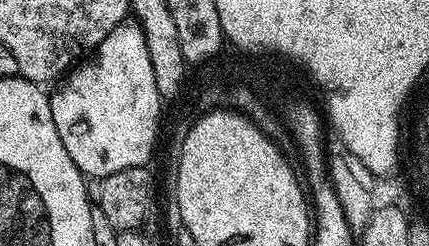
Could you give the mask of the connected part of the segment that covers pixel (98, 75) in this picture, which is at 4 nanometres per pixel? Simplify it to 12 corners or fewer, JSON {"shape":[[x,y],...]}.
{"shape":[[139,23],[69,71],[50,114],[85,177],[149,163],[162,101]]}

